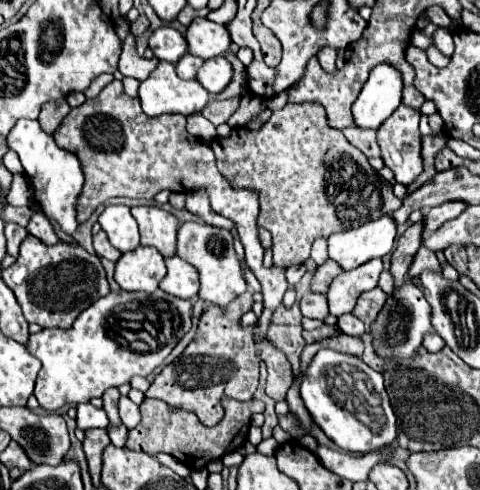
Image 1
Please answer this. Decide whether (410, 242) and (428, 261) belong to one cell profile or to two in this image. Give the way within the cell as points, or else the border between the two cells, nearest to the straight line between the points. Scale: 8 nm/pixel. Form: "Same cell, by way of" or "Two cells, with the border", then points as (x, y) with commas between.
Two cells, with the border (408, 275), (408, 270), (410, 269), (410, 266), (413, 264), (414, 258), (416, 257), (416, 252), (418, 252), (422, 244)

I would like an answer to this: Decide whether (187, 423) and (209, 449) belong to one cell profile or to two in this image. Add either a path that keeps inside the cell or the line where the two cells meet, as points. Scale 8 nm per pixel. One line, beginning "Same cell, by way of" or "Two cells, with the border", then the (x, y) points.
Same cell, by way of (196, 436)

